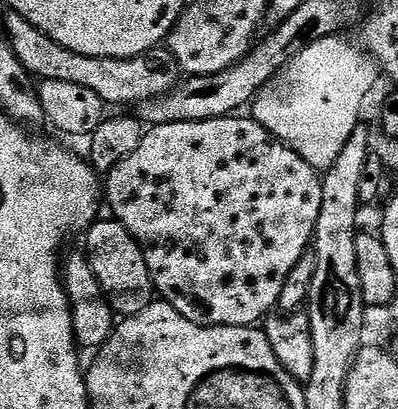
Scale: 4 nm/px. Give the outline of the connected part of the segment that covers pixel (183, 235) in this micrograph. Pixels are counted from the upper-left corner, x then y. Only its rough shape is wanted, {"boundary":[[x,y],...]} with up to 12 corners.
{"boundary":[[250,116],[150,127],[105,174],[155,294],[278,307],[320,171]]}

